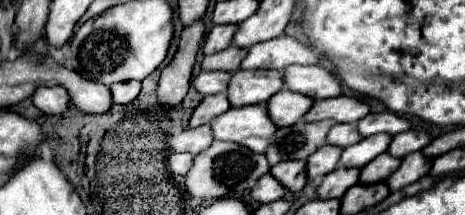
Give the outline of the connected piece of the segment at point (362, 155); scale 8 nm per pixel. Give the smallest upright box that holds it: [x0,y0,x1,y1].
[339,134,391,168]

